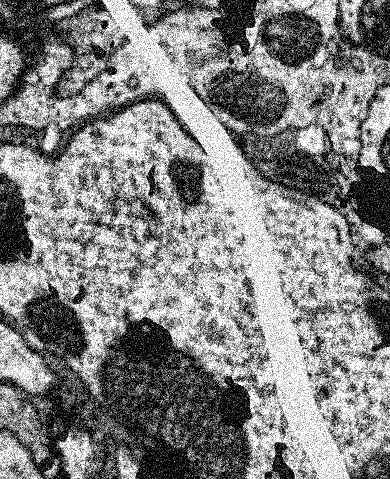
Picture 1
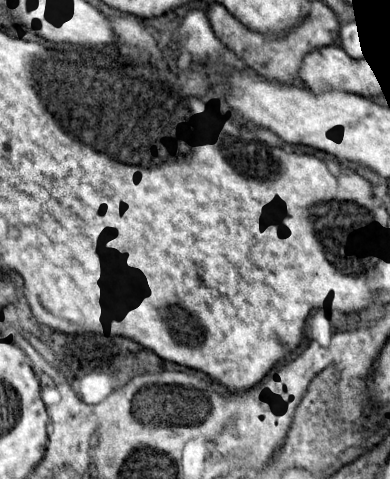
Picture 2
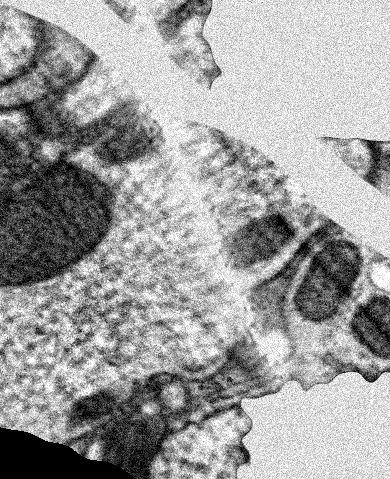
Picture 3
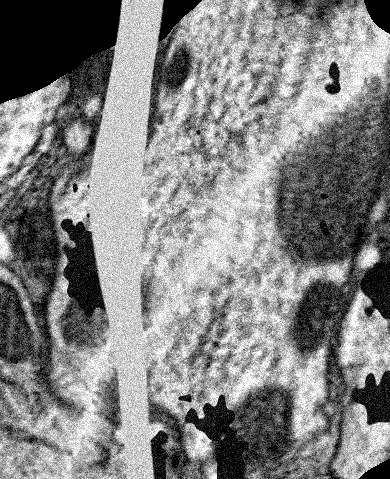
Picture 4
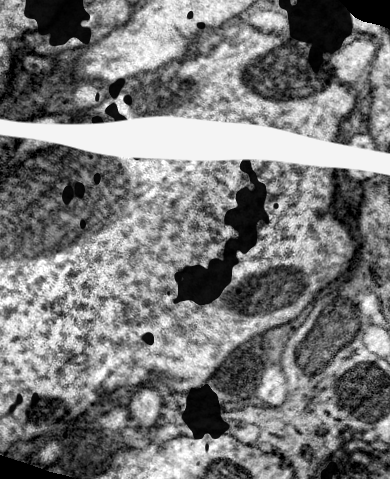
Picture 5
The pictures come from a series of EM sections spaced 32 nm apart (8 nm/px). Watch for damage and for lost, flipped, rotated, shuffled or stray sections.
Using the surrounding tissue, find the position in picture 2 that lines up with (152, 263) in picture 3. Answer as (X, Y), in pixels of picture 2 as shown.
(133, 223)

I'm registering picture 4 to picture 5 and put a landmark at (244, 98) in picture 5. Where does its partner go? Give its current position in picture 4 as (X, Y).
(265, 374)

